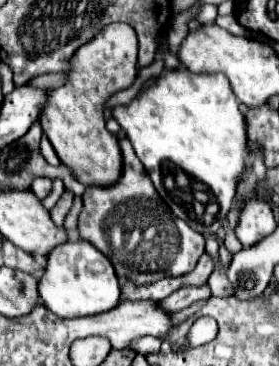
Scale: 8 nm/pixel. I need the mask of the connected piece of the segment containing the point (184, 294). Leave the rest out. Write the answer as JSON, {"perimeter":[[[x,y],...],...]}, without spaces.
{"perimeter":[[[208,285],[202,287],[182,287],[178,291],[174,291],[170,297],[166,297],[164,301],[160,301],[162,309],[168,313],[176,313],[182,311],[186,307],[190,307],[192,303],[200,301],[200,299],[208,299],[210,297],[210,289]]]}

